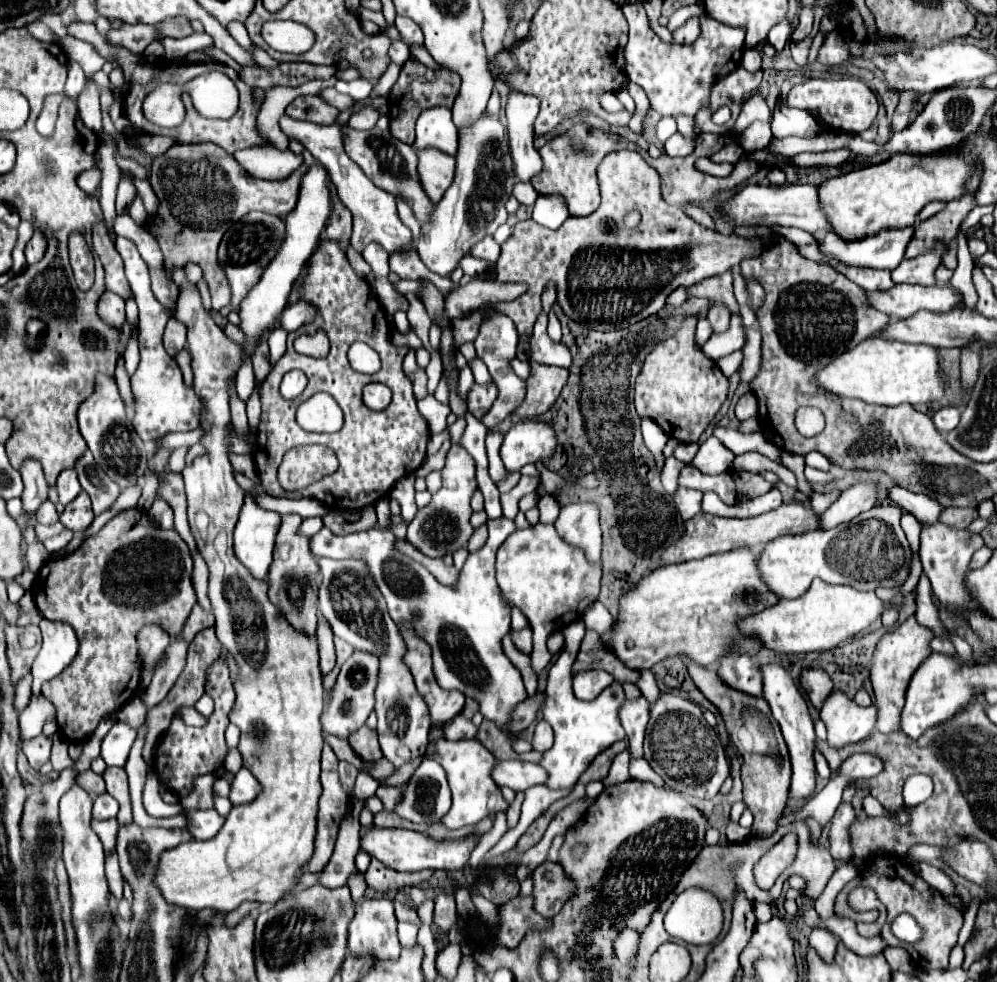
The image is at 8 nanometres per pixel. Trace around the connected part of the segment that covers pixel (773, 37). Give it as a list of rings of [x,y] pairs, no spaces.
[[[784,18],[782,22],[778,22],[772,30],[770,30],[770,34],[768,34],[768,42],[776,48],[776,54],[780,54],[782,50],[784,50],[784,46],[788,44],[788,38],[790,38],[790,22],[788,22],[788,18]]]

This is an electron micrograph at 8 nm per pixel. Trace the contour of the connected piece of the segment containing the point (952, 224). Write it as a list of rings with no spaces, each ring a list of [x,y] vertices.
[[[976,164],[970,170],[970,178],[964,186],[964,194],[956,200],[946,202],[946,208],[934,214],[932,218],[920,222],[916,226],[914,238],[910,240],[906,248],[906,258],[916,258],[918,254],[926,254],[930,246],[934,246],[936,238],[944,238],[948,244],[948,252],[942,258],[942,264],[950,270],[956,268],[956,248],[958,248],[958,236],[962,232],[962,222],[966,220],[968,212],[976,206],[974,194],[980,186],[980,166]]]

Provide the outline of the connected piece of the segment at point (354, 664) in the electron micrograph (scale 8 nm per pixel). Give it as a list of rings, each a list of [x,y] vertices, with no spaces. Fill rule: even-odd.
[[[354,652],[340,668],[336,688],[332,692],[332,698],[326,706],[326,712],[322,714],[322,726],[328,734],[334,734],[338,738],[348,740],[356,730],[360,730],[374,710],[374,690],[378,684],[378,656],[370,652]]]

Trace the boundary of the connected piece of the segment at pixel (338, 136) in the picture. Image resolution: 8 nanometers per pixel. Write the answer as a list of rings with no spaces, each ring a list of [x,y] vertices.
[[[385,97],[370,98],[363,101],[356,101],[354,107],[350,110],[340,112],[336,122],[330,124],[330,126],[318,126],[318,124],[310,124],[310,122],[300,122],[300,120],[294,120],[290,116],[282,116],[280,118],[280,128],[284,130],[286,136],[294,136],[302,142],[304,148],[308,148],[312,152],[312,156],[316,160],[320,160],[326,170],[330,172],[330,178],[338,190],[338,196],[342,198],[344,206],[350,208],[352,216],[354,216],[354,226],[352,226],[352,248],[362,253],[363,249],[374,240],[378,244],[382,244],[382,248],[388,252],[388,254],[394,254],[394,252],[406,252],[406,250],[414,250],[414,236],[410,232],[408,226],[402,224],[402,220],[398,218],[398,210],[396,210],[396,200],[392,194],[388,194],[386,190],[382,188],[376,188],[370,178],[366,178],[366,174],[362,174],[362,170],[358,170],[358,164],[354,164],[350,160],[350,156],[346,154],[344,150],[344,144],[342,144],[342,126],[346,124],[346,120],[349,120],[350,116],[354,112],[358,112],[362,106],[372,106],[376,109],[380,109],[382,105],[388,102]]]

